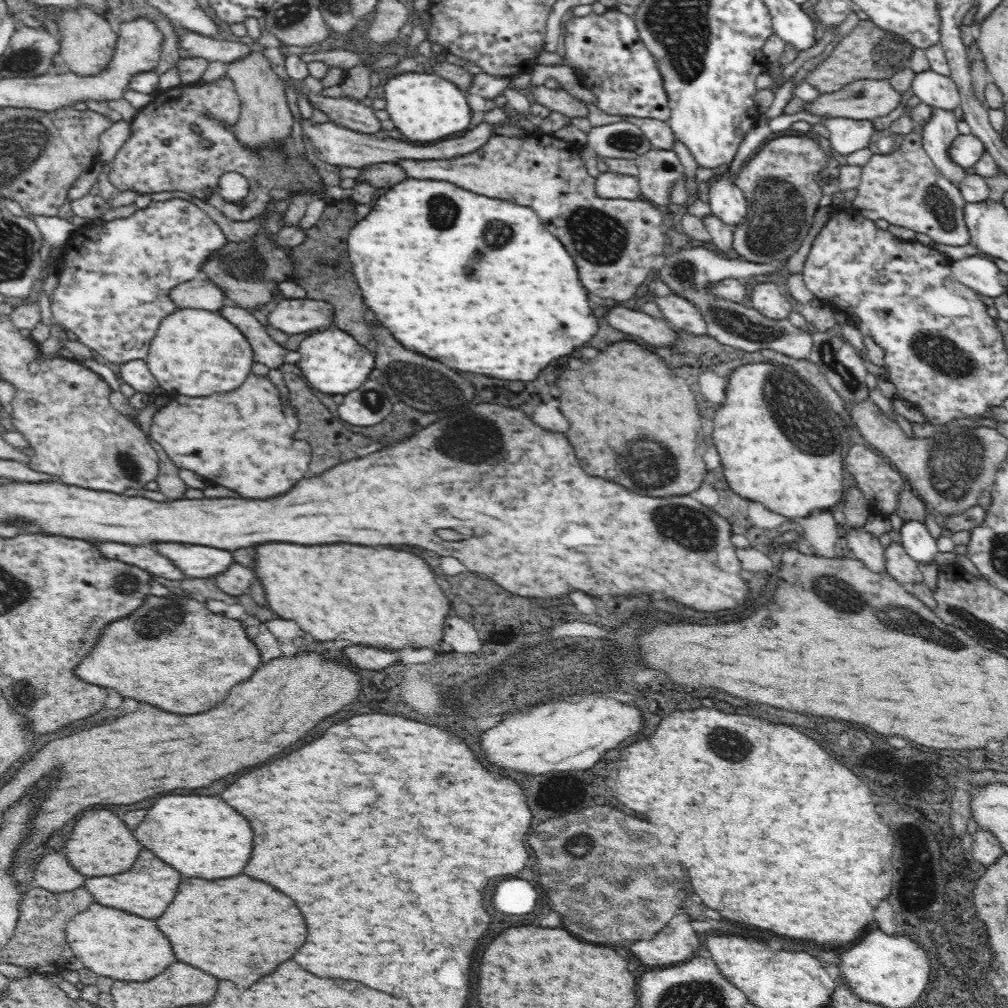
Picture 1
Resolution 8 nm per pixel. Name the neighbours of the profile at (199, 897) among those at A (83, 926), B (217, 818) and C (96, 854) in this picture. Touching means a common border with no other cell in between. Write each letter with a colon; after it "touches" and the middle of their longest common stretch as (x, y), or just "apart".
A: touches (165, 939)
B: touches (212, 880)
C: apart

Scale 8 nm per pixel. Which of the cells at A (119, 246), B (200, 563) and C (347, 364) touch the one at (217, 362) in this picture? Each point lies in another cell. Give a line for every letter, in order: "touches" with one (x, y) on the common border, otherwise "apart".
A: touches (156, 333)
B: apart
C: apart

